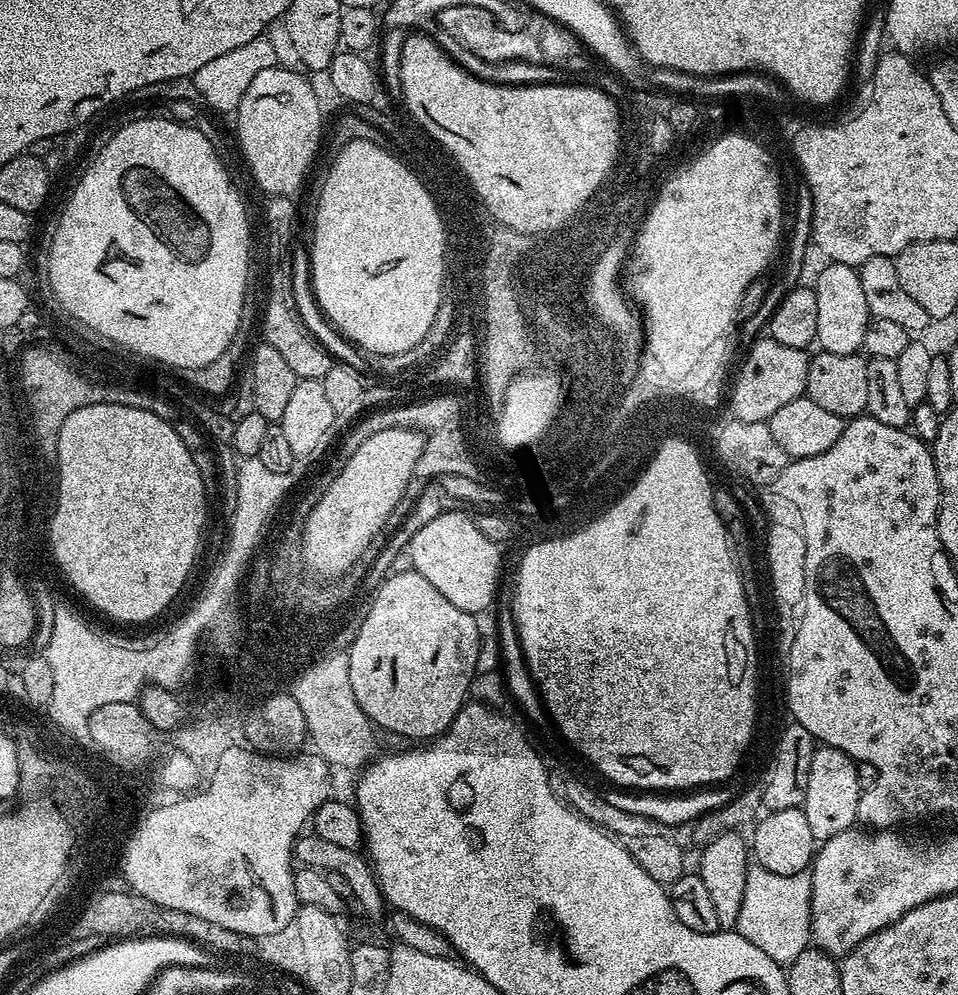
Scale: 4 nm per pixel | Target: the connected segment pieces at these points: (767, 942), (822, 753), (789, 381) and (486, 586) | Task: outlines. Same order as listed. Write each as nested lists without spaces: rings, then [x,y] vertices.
[[[759,866],[749,867],[746,890],[742,894],[742,910],[738,910],[735,931],[754,942],[774,962],[792,964],[798,954],[809,947],[812,935],[812,877],[808,872],[770,874]]]
[[[820,746],[813,751],[810,758],[810,774],[806,778],[806,798],[803,810],[806,823],[810,826],[810,834],[818,842],[834,838],[834,834],[842,834],[847,828],[857,823],[858,802],[862,789],[858,786],[858,770],[856,761],[842,750]]]
[[[763,338],[748,352],[736,381],[732,384],[731,415],[742,422],[767,422],[786,402],[805,395],[809,353],[802,348],[782,346],[771,338]]]
[[[437,511],[436,517],[414,534],[407,549],[413,559],[414,571],[422,574],[446,602],[454,602],[458,610],[473,614],[493,607],[497,599],[496,583],[500,580],[502,548],[478,530],[469,513]]]

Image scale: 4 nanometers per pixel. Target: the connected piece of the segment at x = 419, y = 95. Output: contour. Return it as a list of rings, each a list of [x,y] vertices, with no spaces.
[[[408,34],[405,38],[405,45],[402,46],[402,58],[399,66],[401,70],[401,90],[403,92],[403,107],[412,104],[412,112],[456,152],[460,164],[468,168],[468,176],[472,176],[472,181],[476,183],[476,188],[480,188],[480,196],[488,200],[492,212],[500,216],[500,220],[508,220],[508,224],[517,226],[540,226],[548,230],[551,224],[560,224],[563,216],[568,216],[568,211],[576,207],[579,200],[584,200],[588,192],[592,192],[592,184],[600,181],[600,176],[604,176],[604,168],[608,168],[608,160],[613,160],[612,152],[621,154],[622,144],[620,143],[620,129],[622,123],[617,113],[617,105],[608,93],[600,90],[599,87],[579,88],[576,84],[532,84],[529,88],[507,88],[504,84],[487,84],[484,80],[475,80],[464,68],[459,68],[434,41],[428,36],[416,36],[420,34]]]

